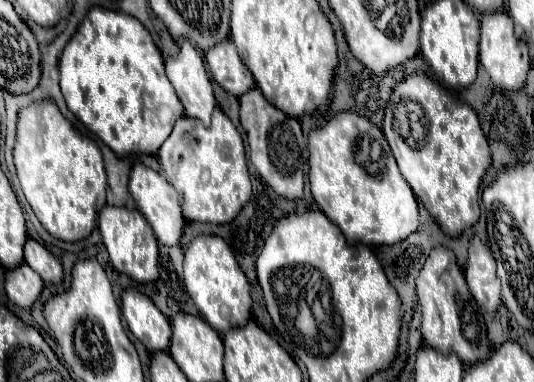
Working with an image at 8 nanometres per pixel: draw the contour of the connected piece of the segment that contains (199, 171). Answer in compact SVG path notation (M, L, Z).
M219 106L213 110L209 126L189 116L179 118L171 136L161 144L157 158L167 180L181 194L181 208L187 220L209 224L231 222L251 198L251 178L243 138Z

